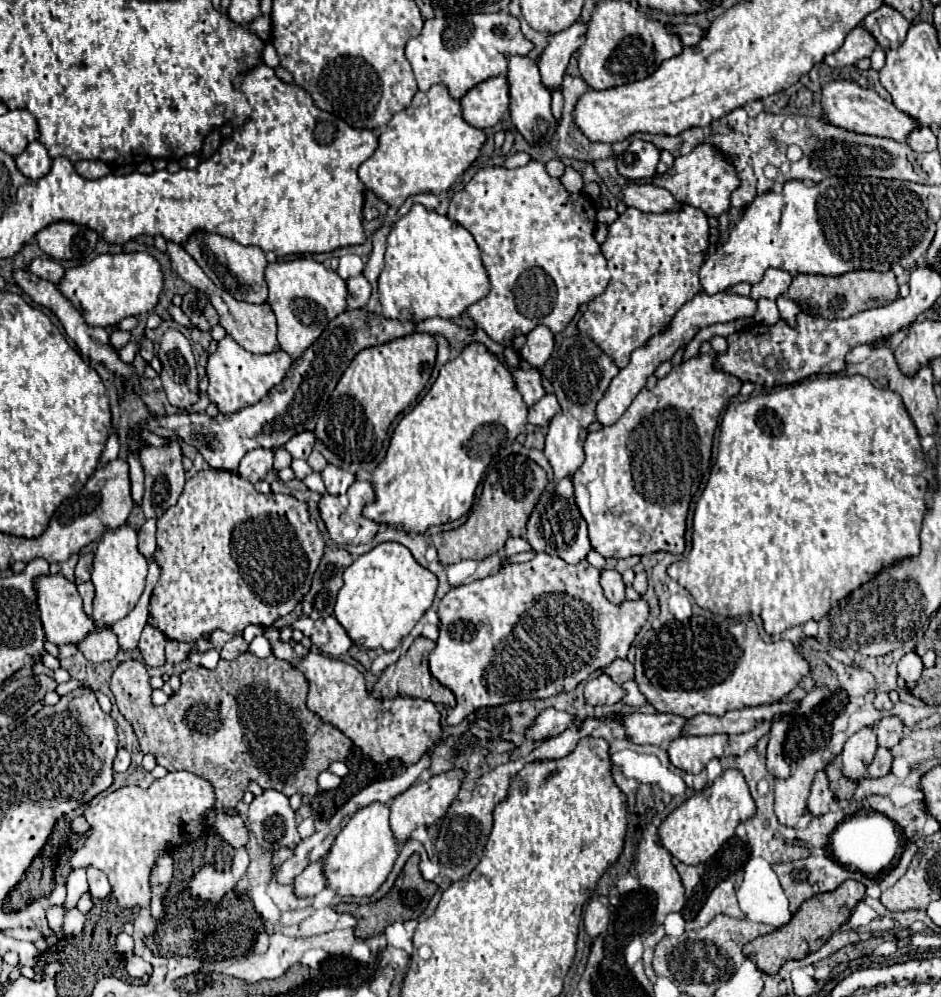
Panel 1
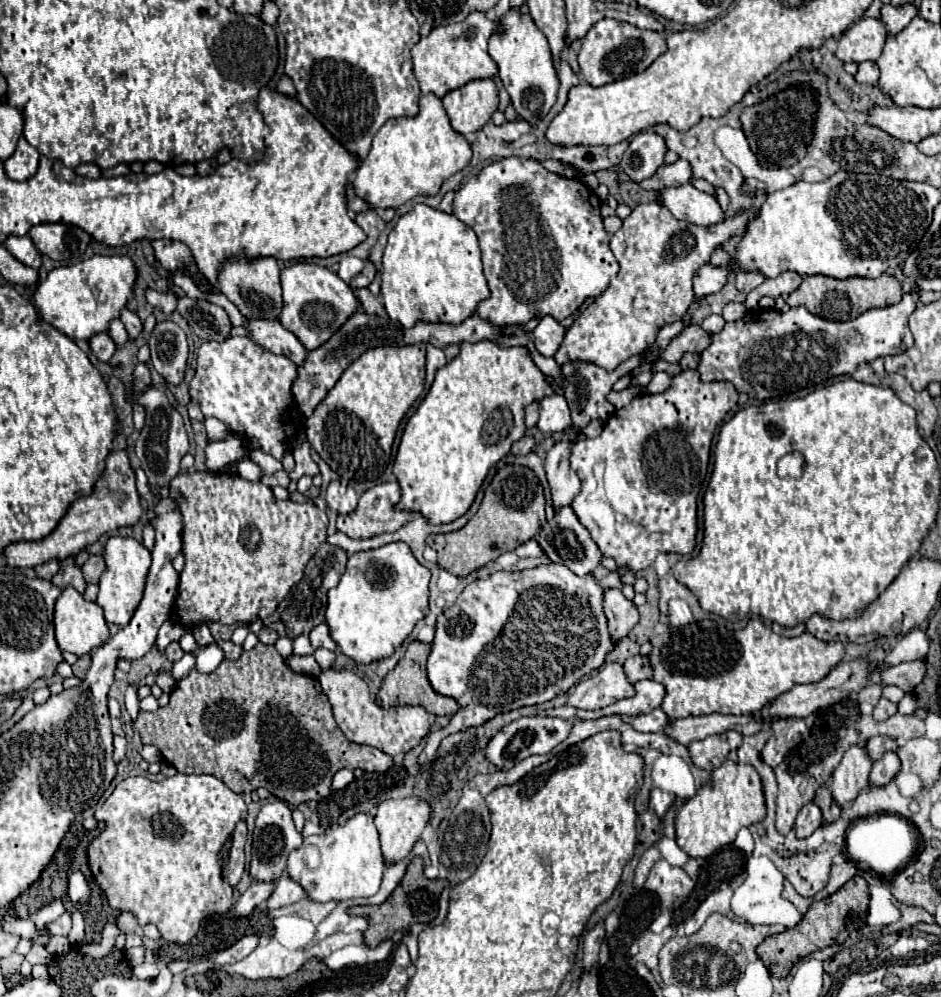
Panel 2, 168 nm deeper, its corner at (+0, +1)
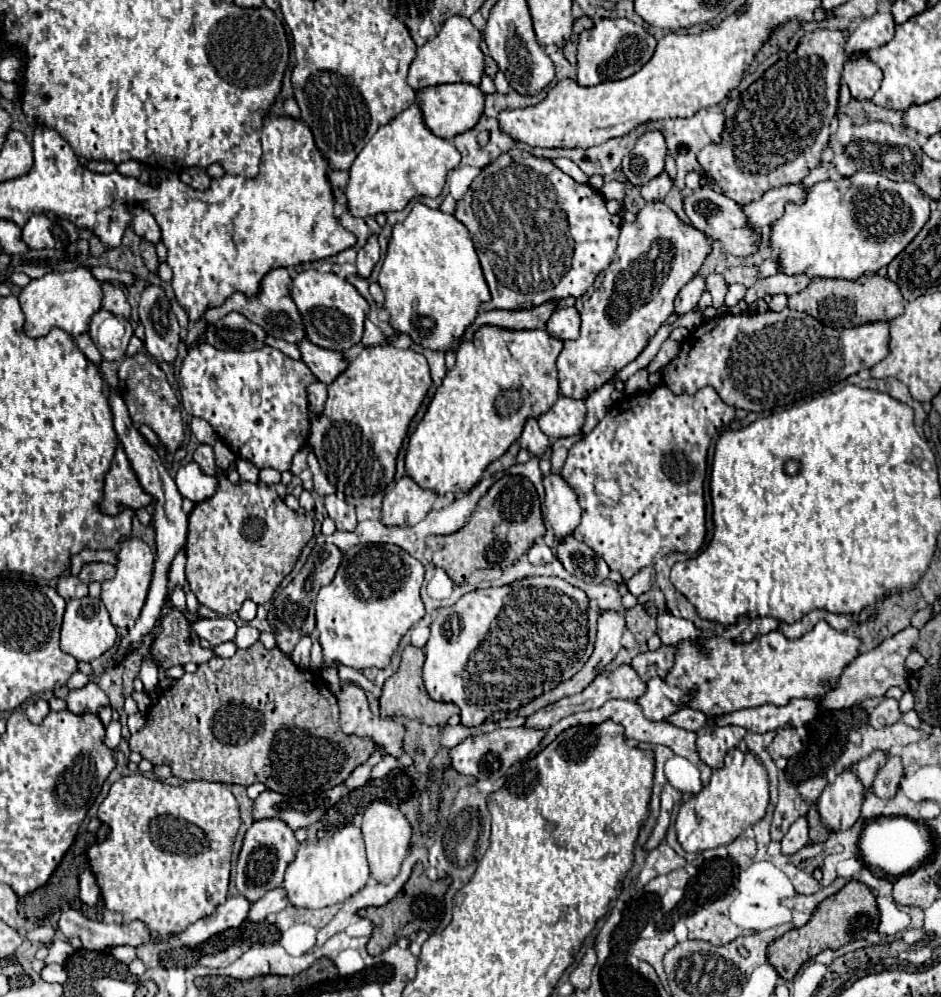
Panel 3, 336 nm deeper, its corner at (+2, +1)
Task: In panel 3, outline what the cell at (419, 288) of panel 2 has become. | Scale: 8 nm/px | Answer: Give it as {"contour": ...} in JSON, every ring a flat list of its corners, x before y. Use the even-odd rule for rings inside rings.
{"contour":[[416,203,410,215,402,223,394,225,378,283,386,295,384,307,390,311,390,325,394,331,406,333,414,339,414,343,434,351,452,349,452,345,462,339,466,327,476,319,480,303,490,299,468,229,454,215,442,213,440,209,430,209,422,203]]}

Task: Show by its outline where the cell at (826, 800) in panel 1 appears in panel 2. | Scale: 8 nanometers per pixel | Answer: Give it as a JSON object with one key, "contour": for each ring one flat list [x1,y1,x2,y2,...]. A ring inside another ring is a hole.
{"contour":[[814,803,804,805,796,817,796,825,794,825,796,837,804,839,812,835,820,825,822,825,822,813,818,813,818,807]]}

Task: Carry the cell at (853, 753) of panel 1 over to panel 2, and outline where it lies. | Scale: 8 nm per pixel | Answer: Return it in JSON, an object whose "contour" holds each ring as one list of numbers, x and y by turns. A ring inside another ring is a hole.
{"contour":[[854,745,846,751,840,765,834,769,832,781,828,783,832,799,836,801,838,807,844,807,846,803,854,801,858,793,864,787,868,787,870,769,872,769,872,761,868,759,864,747]]}

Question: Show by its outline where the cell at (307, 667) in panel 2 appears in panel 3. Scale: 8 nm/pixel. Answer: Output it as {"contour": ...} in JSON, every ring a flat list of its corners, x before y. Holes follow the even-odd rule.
{"contour":[[316,543,312,547,310,555,308,555,306,565,298,573,298,577,286,589,282,589,282,593,276,595,276,599,272,601,272,611,268,615,268,621,272,625,272,631,276,633,278,649,284,655,290,655,294,645,304,635,310,635,314,631,314,627,316,627,316,609,314,609,316,607,316,595,318,595,320,587,328,585,334,579,340,561,342,561,342,553,340,553,340,549,336,549,336,545,332,545,332,543]]}

